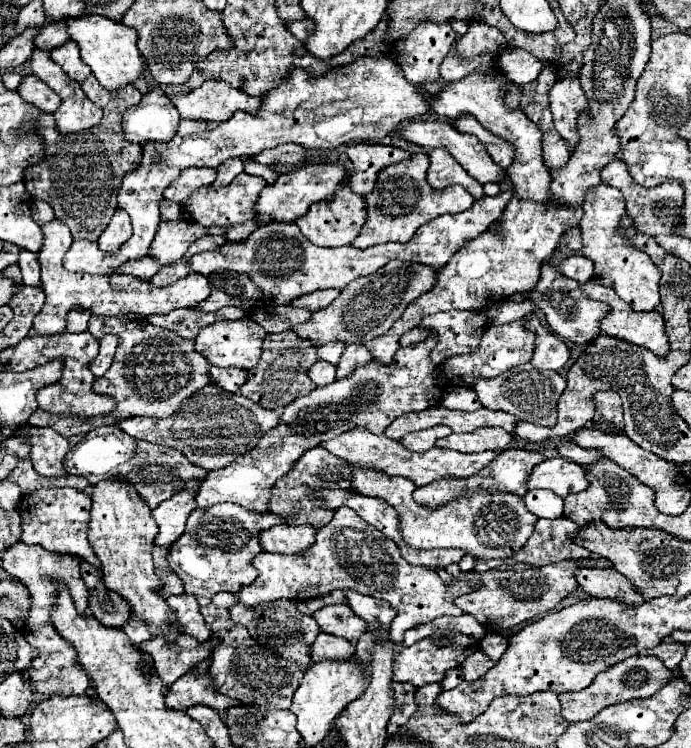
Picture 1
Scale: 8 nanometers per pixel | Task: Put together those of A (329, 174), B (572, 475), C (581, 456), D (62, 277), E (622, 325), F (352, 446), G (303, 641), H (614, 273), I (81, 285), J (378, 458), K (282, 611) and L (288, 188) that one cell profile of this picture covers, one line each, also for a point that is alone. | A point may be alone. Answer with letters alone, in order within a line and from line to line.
A L
B
C
D I
E
F J
G K
H

